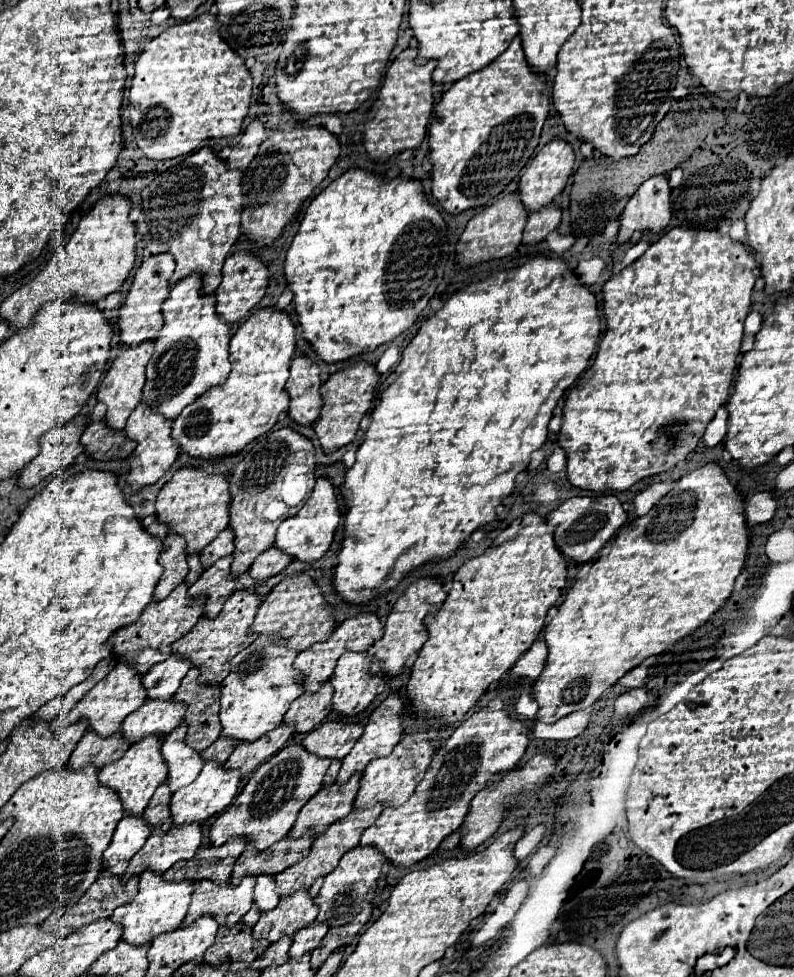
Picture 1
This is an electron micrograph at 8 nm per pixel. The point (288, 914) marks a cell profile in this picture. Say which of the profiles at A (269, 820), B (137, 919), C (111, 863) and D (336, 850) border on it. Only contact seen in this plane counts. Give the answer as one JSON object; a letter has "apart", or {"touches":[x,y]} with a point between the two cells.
{"A":"apart","B":"apart","C":"apart","D":{"touches":[294,893]}}

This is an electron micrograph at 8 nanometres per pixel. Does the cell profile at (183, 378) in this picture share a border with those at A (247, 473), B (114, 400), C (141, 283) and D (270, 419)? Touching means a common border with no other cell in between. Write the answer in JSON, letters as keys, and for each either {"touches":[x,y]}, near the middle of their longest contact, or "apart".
{"A":"apart","B":{"touches":[145,370]},"C":{"touches":[162,313]},"D":{"touches":[214,385]}}

